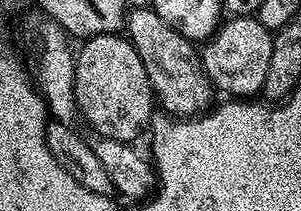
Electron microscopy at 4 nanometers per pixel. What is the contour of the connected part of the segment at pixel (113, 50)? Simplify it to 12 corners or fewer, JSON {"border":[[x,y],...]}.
{"border":[[94,35],[75,103],[96,136],[134,144],[156,110],[137,49]]}

